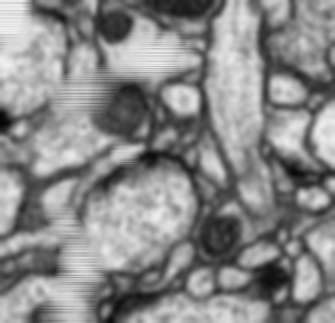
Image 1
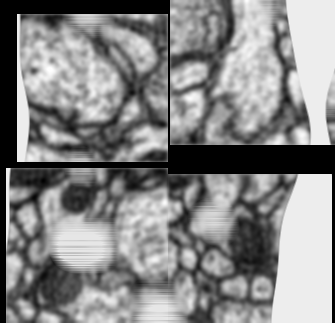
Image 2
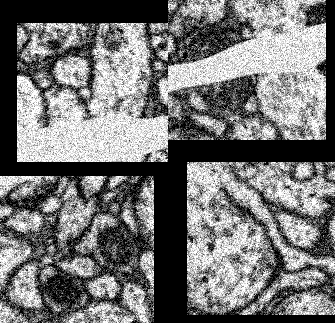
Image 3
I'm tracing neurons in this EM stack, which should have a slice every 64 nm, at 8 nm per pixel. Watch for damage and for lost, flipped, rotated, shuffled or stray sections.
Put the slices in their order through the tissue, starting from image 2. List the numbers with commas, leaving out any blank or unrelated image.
2, 1, 3

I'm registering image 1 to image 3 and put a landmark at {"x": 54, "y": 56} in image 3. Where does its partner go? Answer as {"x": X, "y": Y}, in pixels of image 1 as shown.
{"x": 300, "y": 74}

